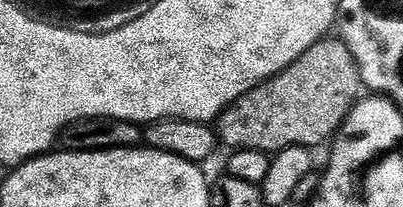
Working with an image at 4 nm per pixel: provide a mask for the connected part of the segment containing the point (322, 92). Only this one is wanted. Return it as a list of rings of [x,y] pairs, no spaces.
[[[324,38],[309,46],[284,72],[234,100],[219,116],[217,135],[231,150],[252,148],[272,154],[286,148],[315,150],[343,127],[351,107],[360,99],[359,88],[359,67],[349,46],[338,38]]]

